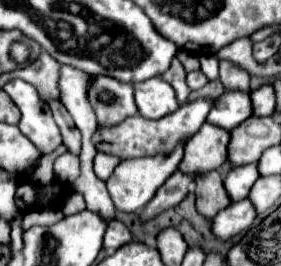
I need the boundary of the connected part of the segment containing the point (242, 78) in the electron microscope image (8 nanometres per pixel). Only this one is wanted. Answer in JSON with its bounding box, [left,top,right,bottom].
[219,62,249,92]

